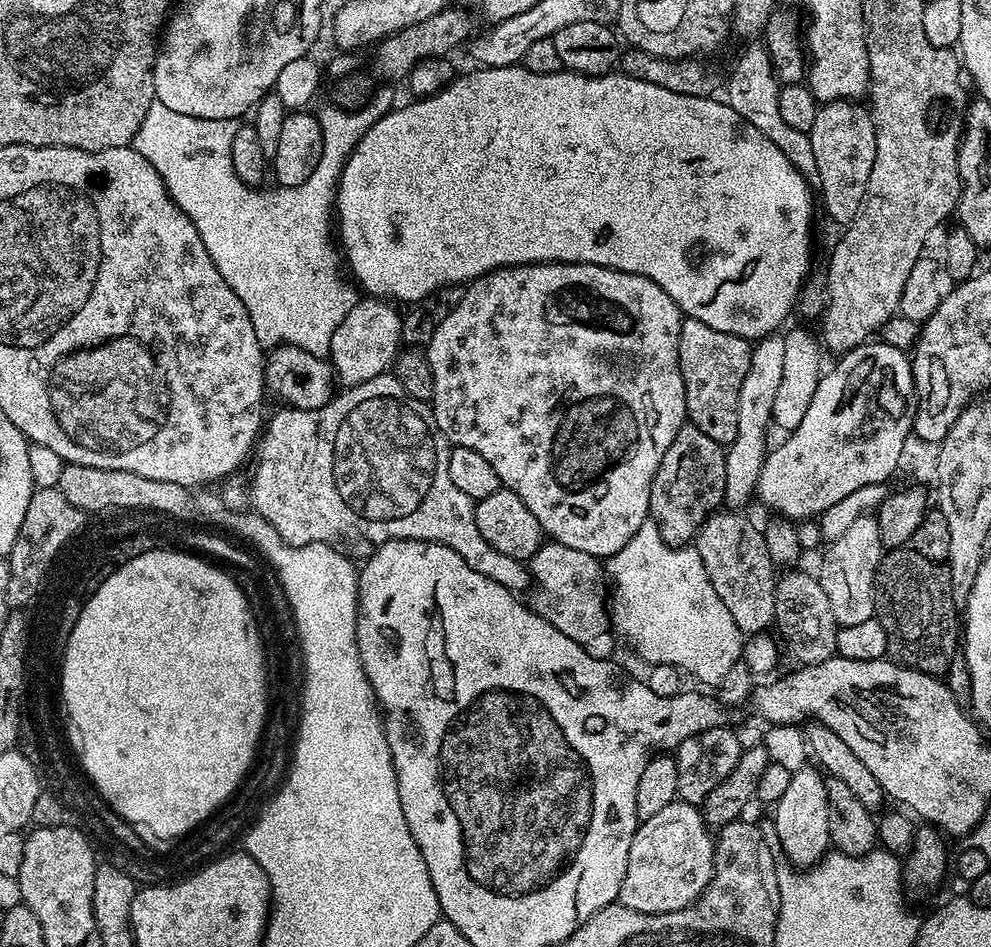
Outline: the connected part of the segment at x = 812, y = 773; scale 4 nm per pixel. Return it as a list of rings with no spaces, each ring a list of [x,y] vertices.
[[[813,766],[813,768],[796,768],[793,771],[792,777],[790,778],[790,786],[786,786],[785,792],[782,794],[782,798],[778,803],[774,806],[774,812],[776,812],[776,840],[775,843],[778,845],[780,843],[780,848],[784,851],[784,856],[789,865],[795,866],[797,869],[803,870],[806,868],[812,867],[813,864],[817,864],[822,857],[824,857],[824,853],[829,851],[830,841],[828,838],[828,803],[826,802],[826,786],[824,785],[825,777],[822,775],[821,769],[819,767]]]

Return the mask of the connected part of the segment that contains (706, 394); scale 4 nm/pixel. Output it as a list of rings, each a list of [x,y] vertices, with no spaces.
[[[691,318],[681,319],[678,338],[678,362],[686,386],[688,420],[702,434],[725,446],[736,441],[738,434],[738,394],[750,370],[753,345],[741,336],[726,334]]]

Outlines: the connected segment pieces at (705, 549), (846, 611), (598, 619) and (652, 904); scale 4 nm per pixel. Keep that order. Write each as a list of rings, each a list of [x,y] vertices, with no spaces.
[[[718,510],[712,513],[696,536],[694,546],[706,566],[711,585],[722,598],[743,635],[767,631],[775,623],[774,598],[778,579],[776,567],[767,553],[766,540],[761,530],[743,513]]]
[[[875,515],[858,518],[858,522],[851,524],[850,530],[842,534],[842,538],[831,541],[827,548],[818,579],[822,590],[826,590],[826,598],[830,598],[830,610],[834,610],[837,625],[858,626],[858,622],[873,619],[876,611],[876,604],[872,601],[876,572],[886,556]]]
[[[555,542],[541,544],[538,551],[533,554],[530,561],[530,607],[546,622],[550,622],[566,638],[578,642],[586,650],[586,654],[593,656],[595,660],[607,660],[613,654],[612,651],[618,644],[614,635],[612,618],[610,615],[610,604],[606,599],[606,568],[597,557],[586,554],[586,550],[574,550],[574,546],[562,546]]]
[[[675,799],[649,820],[639,821],[636,831],[631,833],[626,878],[622,878],[619,903],[630,906],[630,910],[642,910],[642,914],[666,914],[690,906],[704,893],[710,882],[715,849],[714,836],[704,823],[703,811],[697,805]]]

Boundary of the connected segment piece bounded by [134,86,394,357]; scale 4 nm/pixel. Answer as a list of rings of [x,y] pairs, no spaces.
[[[380,86],[371,93],[359,108],[347,109],[339,106],[319,109],[318,115],[322,126],[322,158],[318,166],[302,186],[293,188],[277,187],[276,192],[262,192],[255,187],[248,187],[239,180],[231,162],[231,143],[238,127],[234,120],[207,120],[194,118],[190,114],[178,114],[170,106],[154,103],[146,110],[142,126],[138,130],[134,147],[162,178],[172,201],[187,214],[190,222],[202,238],[202,246],[214,258],[218,274],[226,278],[226,286],[242,298],[242,306],[254,322],[254,334],[258,334],[261,348],[271,350],[281,344],[296,346],[315,356],[328,356],[334,330],[342,326],[342,318],[350,314],[356,305],[358,292],[347,279],[340,280],[342,256],[334,243],[334,209],[336,206],[336,187],[340,184],[340,175],[362,134],[378,122],[378,118],[391,112],[394,107],[391,87]]]

